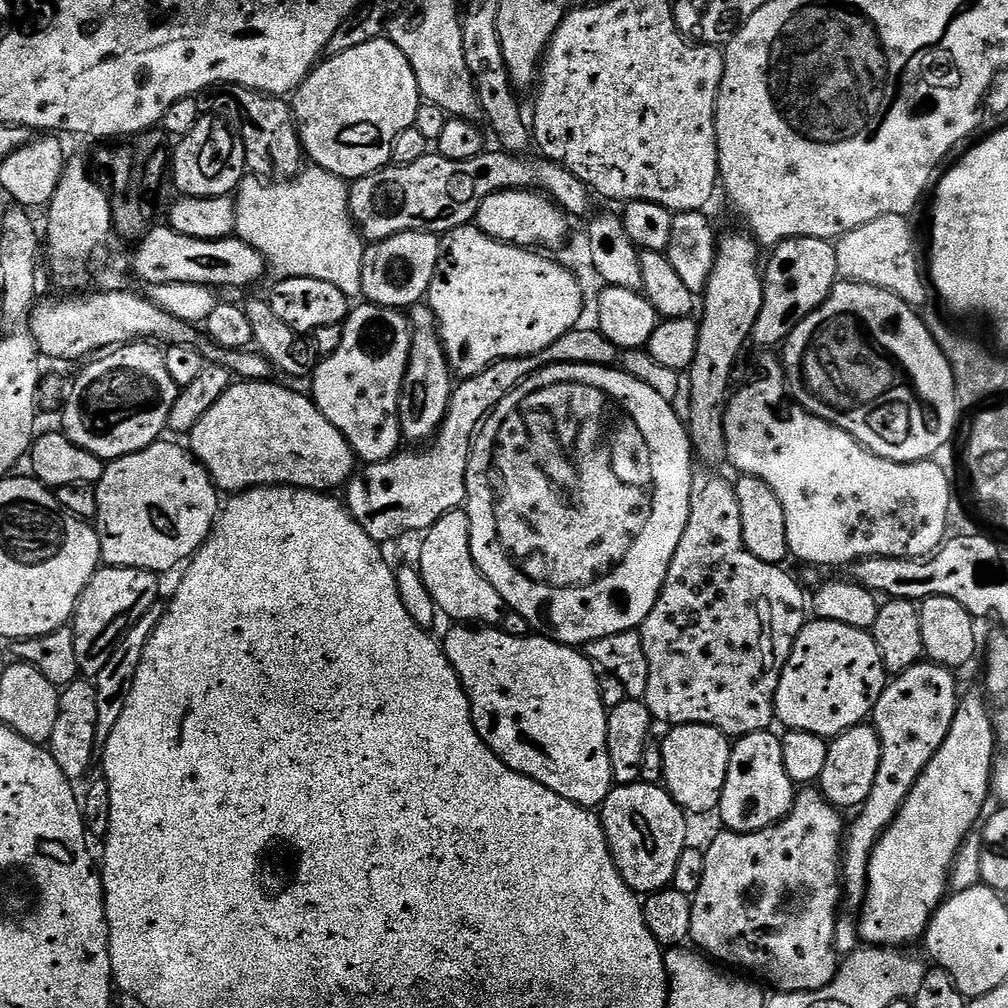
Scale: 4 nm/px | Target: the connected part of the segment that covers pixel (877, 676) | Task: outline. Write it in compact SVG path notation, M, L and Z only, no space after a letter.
M812 618L805 623L803 630L792 647L790 658L780 675L776 691L775 719L780 720L788 730L806 730L825 738L841 736L855 724L865 723L872 715L872 708L878 702L886 683L886 673L882 654L874 642L871 631L846 626L842 622L830 622Z

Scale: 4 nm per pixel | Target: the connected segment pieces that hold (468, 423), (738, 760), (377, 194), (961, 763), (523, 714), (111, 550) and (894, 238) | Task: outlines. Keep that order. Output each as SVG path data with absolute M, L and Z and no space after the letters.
M577 326L570 329L558 342L550 342L546 350L536 352L533 356L515 356L494 362L486 370L478 374L461 379L452 389L452 397L446 410L446 418L440 423L440 430L436 433L430 446L425 452L407 452L401 450L389 460L383 460L371 466L364 466L353 475L346 485L348 501L346 507L348 515L353 516L358 526L374 543L387 546L391 540L404 536L407 532L423 534L433 528L450 510L461 507L467 501L466 474L468 473L468 459L472 456L472 445L478 435L478 429L488 419L493 408L496 408L502 398L506 398L524 380L529 380L541 368L549 368L552 364L603 364L612 366L617 363L618 349L608 341L595 327L584 328Z
M775 731L741 736L732 744L730 770L718 809L718 817L730 832L757 832L771 828L784 819L792 808L794 785L786 766L782 766L782 742Z
M485 150L469 160L451 160L439 154L429 154L410 166L389 166L365 176L351 185L348 194L352 221L368 242L385 240L399 232L443 234L464 224L472 224L478 206L482 206L490 194L511 188L539 190L555 200L572 218L587 217L593 211L592 189L584 185L578 174L570 174L563 164L543 158L528 160L532 158L495 151Z
M968 692L965 696L963 693L959 697L950 734L946 734L946 742L938 746L938 754L930 758L926 770L922 770L918 782L914 782L906 802L893 818L891 826L874 846L868 863L868 890L864 893L864 902L859 909L860 936L865 945L909 946L908 944L915 940L917 943L923 937L928 931L932 916L949 895L956 851L985 815L984 807L988 800L990 801L992 766L998 756L998 737L993 715L990 712L988 714L989 701L977 692Z
M452 626L448 637L442 640L442 647L444 659L452 663L453 673L460 680L461 689L468 696L470 723L476 727L476 732L483 738L485 748L489 748L492 755L497 756L500 763L507 766L509 772L517 772L526 780L538 782L546 790L554 790L556 796L566 798L571 804L580 804L589 810L599 809L614 787L610 754L606 742L609 709L605 708L600 697L600 676L587 655L573 645L560 644L557 640L548 639L547 636L531 634L524 637L511 637L510 634L492 626Z
M157 442L146 450L111 461L97 482L98 514L94 527L100 536L100 559L113 568L141 568L165 574L180 563L191 561L210 539L222 511L221 493L204 465L187 447Z
M883 216L850 230L835 241L836 271L844 280L878 286L890 290L903 303L923 306L929 303L930 288L920 277L920 264L916 261L916 244L912 241L912 228L903 216Z

